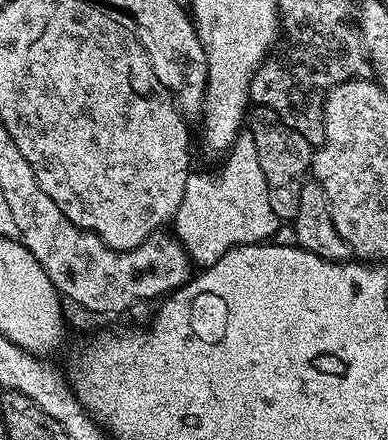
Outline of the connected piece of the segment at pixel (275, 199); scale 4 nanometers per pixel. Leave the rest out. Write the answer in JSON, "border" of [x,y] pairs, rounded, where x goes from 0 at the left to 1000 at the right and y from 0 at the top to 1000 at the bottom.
{"border":[[[657,236],[639,243],[631,266],[631,300],[649,309],[660,334],[670,384],[680,389],[683,414],[691,416],[693,459],[722,502],[758,502],[768,486],[768,455],[807,361],[807,330],[794,311],[765,305],[704,250]]]}

